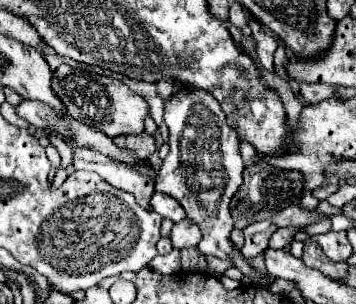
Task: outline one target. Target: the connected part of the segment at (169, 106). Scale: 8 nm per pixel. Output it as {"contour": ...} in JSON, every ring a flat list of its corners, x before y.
{"contour":[[177,91,173,99,165,103,165,125,169,127,171,151,157,171,155,191,175,197,183,205,187,217,199,225,203,239,197,249,203,255,229,259,233,267,251,279,251,285,269,287,269,275,261,275,253,269,229,239,233,231,229,199,243,181,241,173,245,165,239,155,239,135,227,125,221,105,205,91]]}

